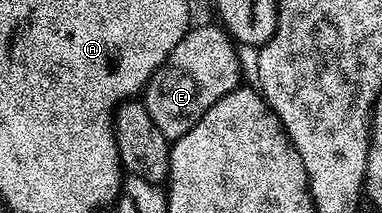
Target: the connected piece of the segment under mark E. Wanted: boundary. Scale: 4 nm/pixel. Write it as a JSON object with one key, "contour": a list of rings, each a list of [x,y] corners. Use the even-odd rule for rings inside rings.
{"contour":[[[213,24],[189,27],[178,46],[170,50],[163,66],[150,77],[142,93],[146,110],[150,118],[154,118],[154,126],[162,130],[169,142],[175,142],[191,130],[218,98],[241,87],[237,45],[223,27]]]}

